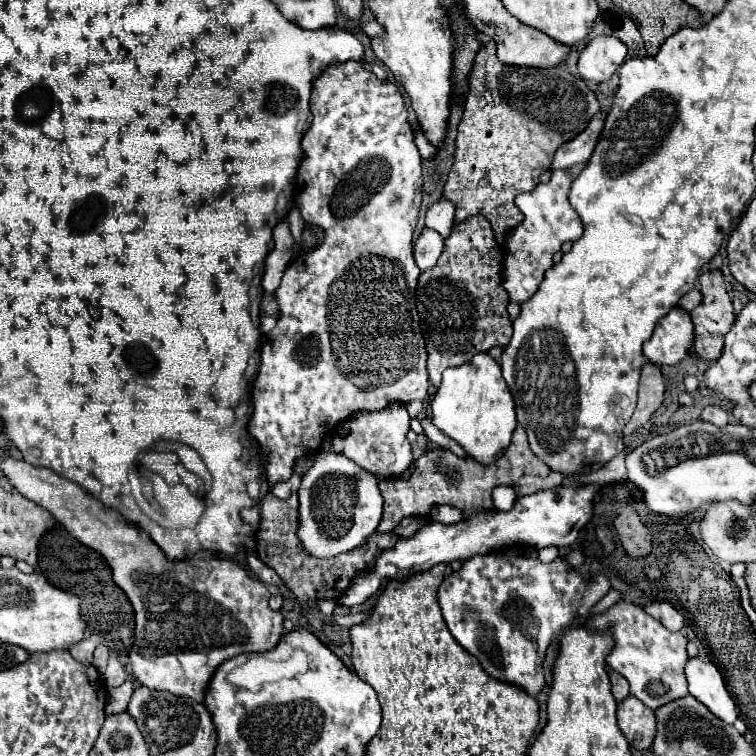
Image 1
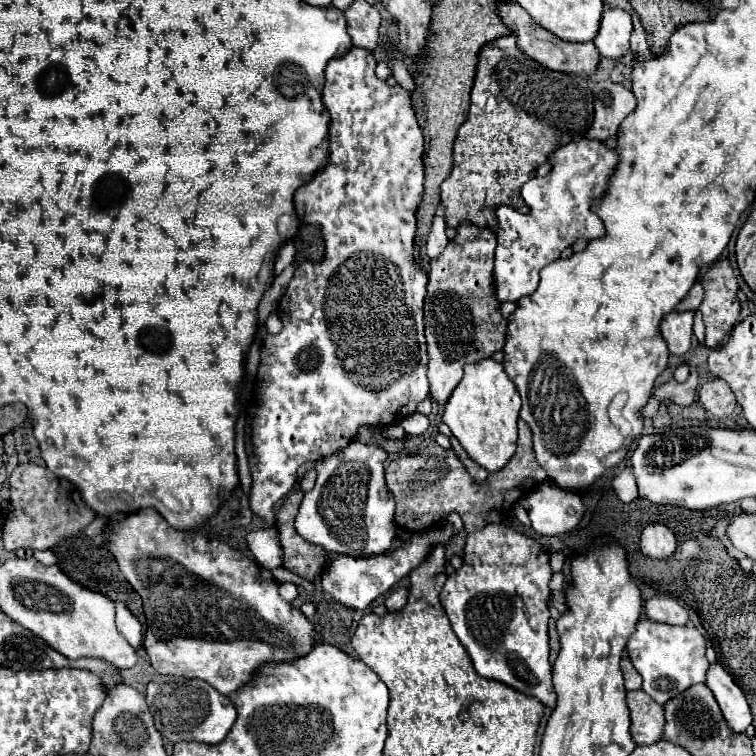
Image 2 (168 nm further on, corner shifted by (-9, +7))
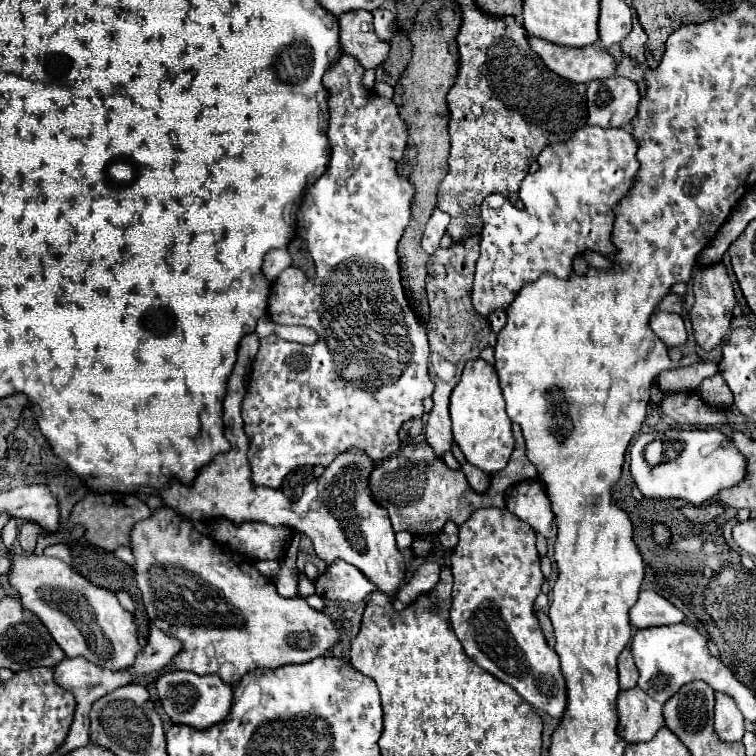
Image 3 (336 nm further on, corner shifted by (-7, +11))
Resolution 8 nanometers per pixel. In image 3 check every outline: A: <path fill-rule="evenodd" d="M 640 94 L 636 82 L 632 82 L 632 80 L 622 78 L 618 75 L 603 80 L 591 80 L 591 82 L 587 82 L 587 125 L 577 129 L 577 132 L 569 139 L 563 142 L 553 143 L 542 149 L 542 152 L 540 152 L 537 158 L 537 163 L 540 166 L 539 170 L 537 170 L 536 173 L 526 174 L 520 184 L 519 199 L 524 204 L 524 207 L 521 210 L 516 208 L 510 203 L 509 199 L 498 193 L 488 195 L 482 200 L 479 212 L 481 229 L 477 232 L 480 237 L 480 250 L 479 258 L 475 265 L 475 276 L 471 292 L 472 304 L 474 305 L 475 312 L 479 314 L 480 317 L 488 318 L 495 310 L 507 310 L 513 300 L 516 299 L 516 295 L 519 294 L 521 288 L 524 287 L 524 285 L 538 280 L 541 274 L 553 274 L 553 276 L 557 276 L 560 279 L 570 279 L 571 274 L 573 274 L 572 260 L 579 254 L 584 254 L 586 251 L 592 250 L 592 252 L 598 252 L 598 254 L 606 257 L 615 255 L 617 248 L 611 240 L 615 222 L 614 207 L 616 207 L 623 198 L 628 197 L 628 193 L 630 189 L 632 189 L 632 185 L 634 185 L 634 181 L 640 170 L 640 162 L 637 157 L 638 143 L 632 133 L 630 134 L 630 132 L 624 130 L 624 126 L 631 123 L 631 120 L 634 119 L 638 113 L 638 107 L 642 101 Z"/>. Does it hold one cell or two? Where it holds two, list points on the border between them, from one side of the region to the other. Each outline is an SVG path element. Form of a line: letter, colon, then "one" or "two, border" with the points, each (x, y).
A: two, border (587, 125), (605, 127), (623, 127)

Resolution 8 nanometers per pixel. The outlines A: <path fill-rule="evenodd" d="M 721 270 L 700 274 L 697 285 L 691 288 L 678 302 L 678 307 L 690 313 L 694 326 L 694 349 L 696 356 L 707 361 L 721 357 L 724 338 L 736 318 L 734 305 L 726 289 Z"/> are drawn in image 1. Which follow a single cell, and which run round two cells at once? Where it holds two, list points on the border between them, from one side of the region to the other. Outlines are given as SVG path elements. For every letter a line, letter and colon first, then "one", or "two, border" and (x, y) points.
A: two, border (698, 284), (702, 298), (689, 312)

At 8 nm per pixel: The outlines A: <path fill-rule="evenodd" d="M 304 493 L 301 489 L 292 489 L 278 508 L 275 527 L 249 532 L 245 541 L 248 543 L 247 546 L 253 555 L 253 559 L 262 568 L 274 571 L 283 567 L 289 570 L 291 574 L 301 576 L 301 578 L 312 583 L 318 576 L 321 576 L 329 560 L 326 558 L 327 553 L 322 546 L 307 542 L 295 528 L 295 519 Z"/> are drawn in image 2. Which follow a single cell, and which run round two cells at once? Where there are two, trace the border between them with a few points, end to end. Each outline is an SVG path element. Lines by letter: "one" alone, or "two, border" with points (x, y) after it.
A: two, border (275, 527), (281, 548), (283, 566)

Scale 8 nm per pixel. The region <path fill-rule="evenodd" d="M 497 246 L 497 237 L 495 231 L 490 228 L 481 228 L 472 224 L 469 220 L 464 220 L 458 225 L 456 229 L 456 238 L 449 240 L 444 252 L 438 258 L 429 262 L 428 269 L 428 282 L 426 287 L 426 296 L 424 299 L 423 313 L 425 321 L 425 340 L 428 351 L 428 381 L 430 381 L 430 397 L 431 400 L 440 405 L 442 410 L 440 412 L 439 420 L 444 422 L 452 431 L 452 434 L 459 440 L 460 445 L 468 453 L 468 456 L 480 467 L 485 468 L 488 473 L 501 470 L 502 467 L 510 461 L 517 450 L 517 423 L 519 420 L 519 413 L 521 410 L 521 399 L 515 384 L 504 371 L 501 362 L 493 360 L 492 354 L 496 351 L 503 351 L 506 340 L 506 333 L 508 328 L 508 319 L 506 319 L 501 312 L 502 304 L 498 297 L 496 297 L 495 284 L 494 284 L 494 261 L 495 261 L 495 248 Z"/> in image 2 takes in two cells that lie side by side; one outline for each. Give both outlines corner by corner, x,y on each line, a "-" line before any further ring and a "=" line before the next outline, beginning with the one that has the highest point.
464,220
458,225
456,229
456,238
449,240
449,244
446,246
444,252
438,258
435,258
429,262
428,269
428,282
426,287
426,296
424,299
423,313
425,321
425,340
428,351
428,381
430,381
430,397
436,404
443,406
446,405
446,401
450,398
454,388
458,385
463,377
463,369
468,363
479,362
483,358
490,358
496,351
503,351
506,340
506,333
508,328
508,319
506,319
501,312
502,304
498,297
496,297
495,284
494,284
494,261
495,261
495,248
497,246
497,237
495,231
490,228
481,228
472,224
469,220
=
490,357
466,364
462,380
441,408
439,420
450,428
468,456
488,473
501,470
514,456
521,399
501,362

